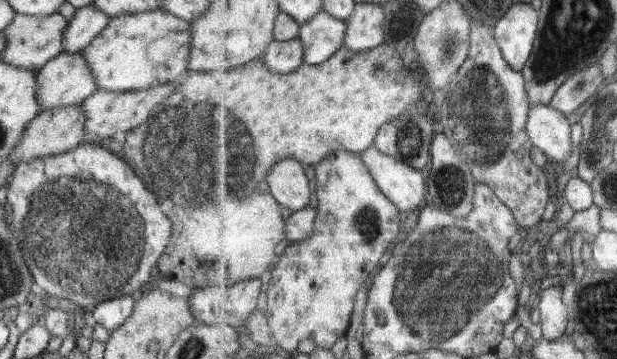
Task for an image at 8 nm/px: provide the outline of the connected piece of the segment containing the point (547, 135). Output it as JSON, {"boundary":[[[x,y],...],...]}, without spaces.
{"boundary":[[[537,104],[531,110],[528,130],[535,145],[545,150],[555,161],[565,162],[573,153],[573,129],[569,114],[552,104]]]}

